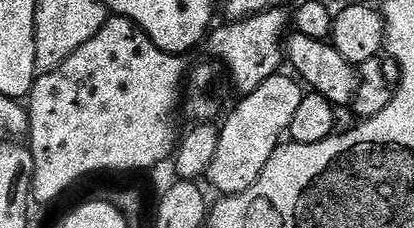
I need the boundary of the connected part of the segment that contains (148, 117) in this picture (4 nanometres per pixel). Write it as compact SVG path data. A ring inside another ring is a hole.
M110 16L105 21L103 28L83 44L83 48L77 48L51 72L40 75L33 83L33 91L27 95L27 109L29 111L29 132L27 135L27 145L31 156L35 160L35 172L33 173L32 201L53 202L68 186L76 184L80 178L85 178L88 174L101 174L104 170L118 170L125 174L128 170L149 170L152 166L157 166L160 162L165 162L174 157L179 145L179 130L177 134L177 105L183 102L183 87L187 82L187 68L185 70L186 59L179 54L168 54L159 49L151 39L139 29L129 18L120 16Z

